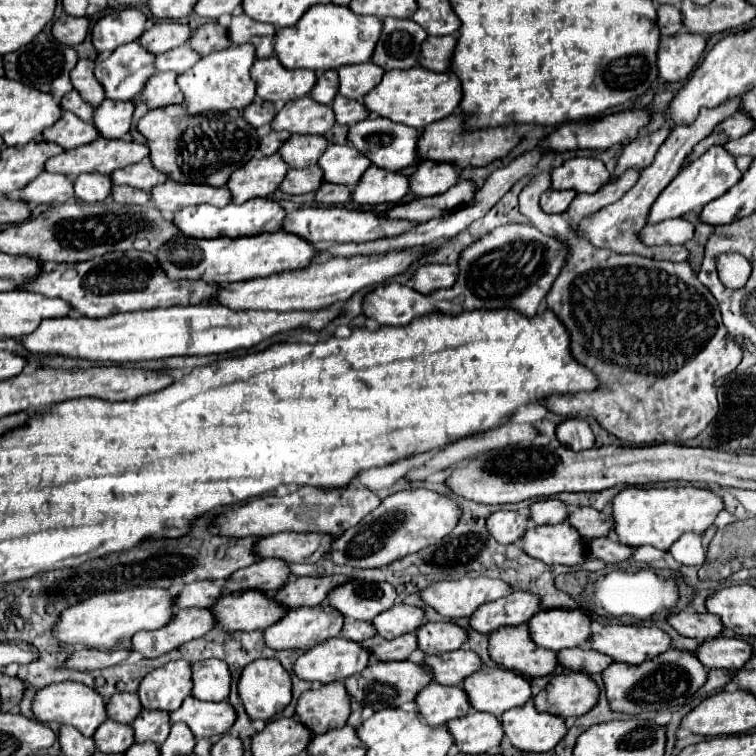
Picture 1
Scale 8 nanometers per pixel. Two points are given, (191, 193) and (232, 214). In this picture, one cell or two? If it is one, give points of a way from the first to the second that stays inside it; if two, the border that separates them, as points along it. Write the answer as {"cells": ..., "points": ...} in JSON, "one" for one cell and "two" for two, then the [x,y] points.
{"cells":"two","points":[[172,218],[172,216],[175,216],[185,207],[209,204],[223,208],[233,202]]}

